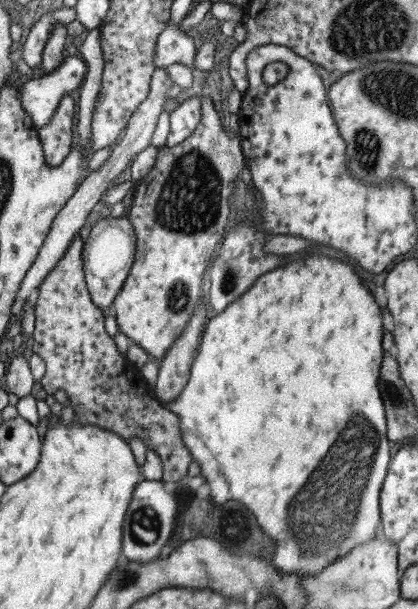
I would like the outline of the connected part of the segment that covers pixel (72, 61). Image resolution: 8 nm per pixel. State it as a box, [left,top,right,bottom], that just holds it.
[18,55,87,129]

